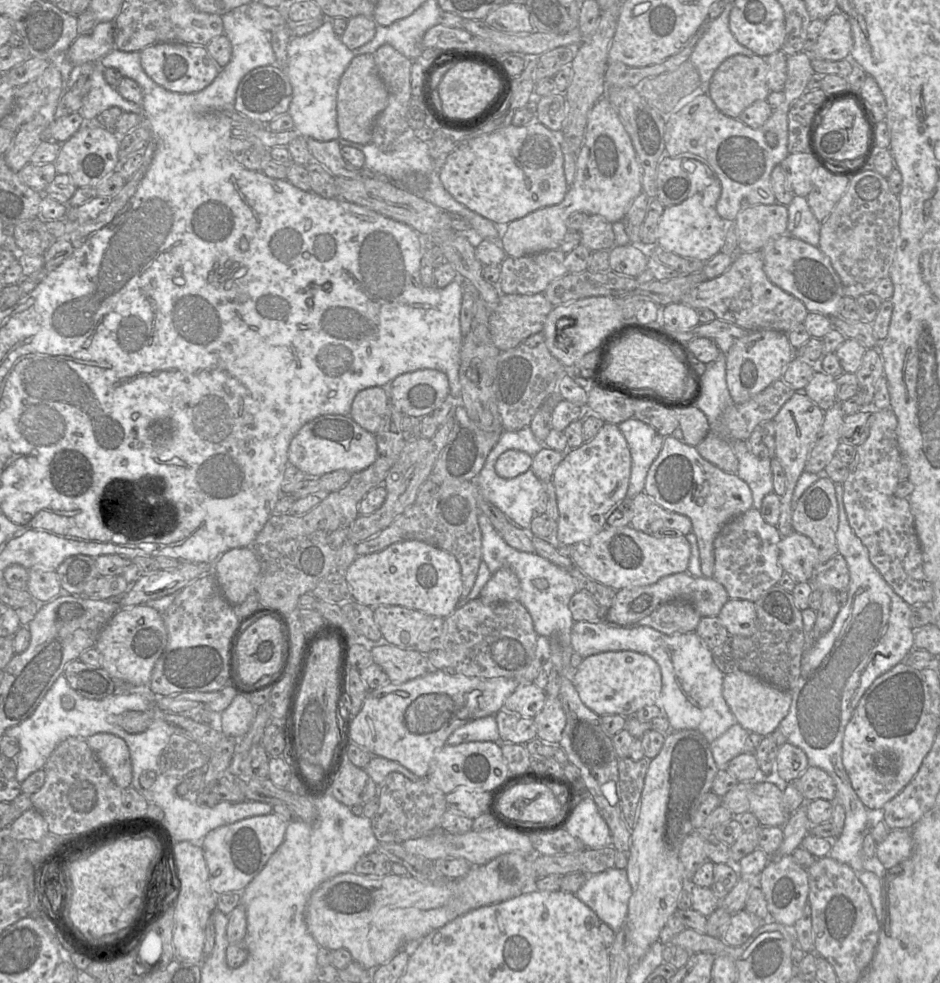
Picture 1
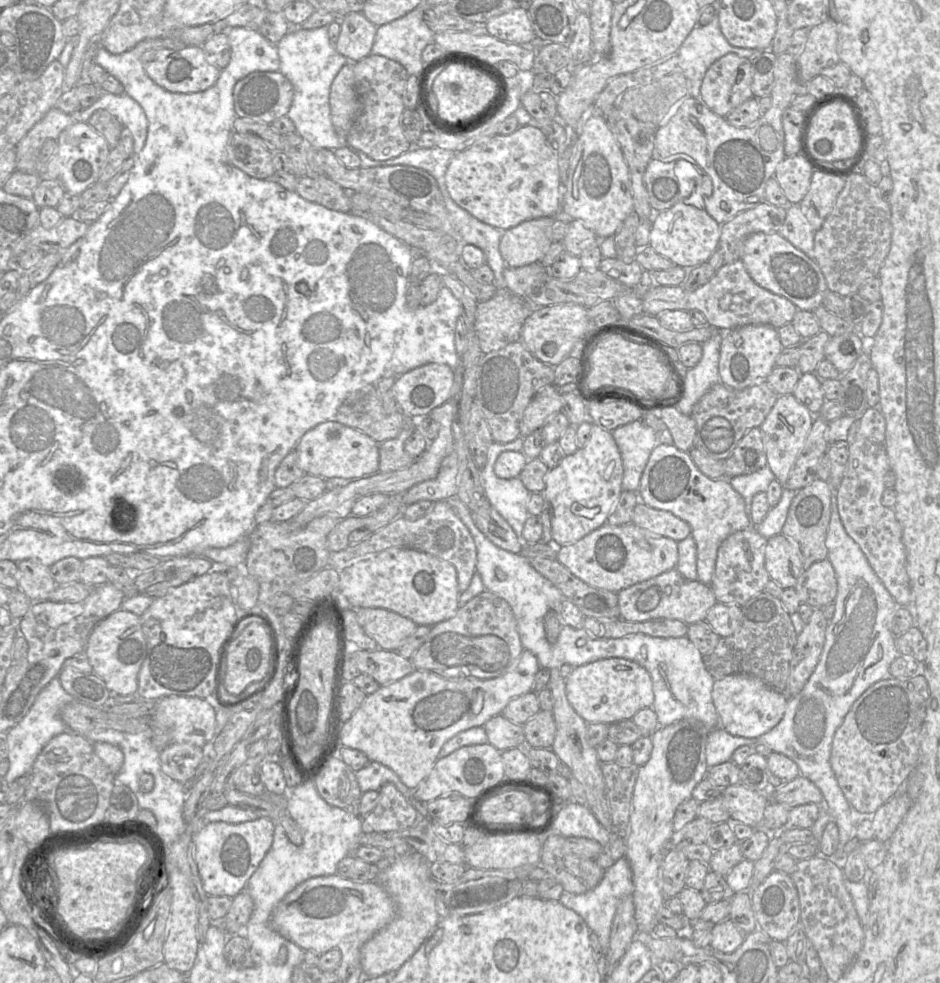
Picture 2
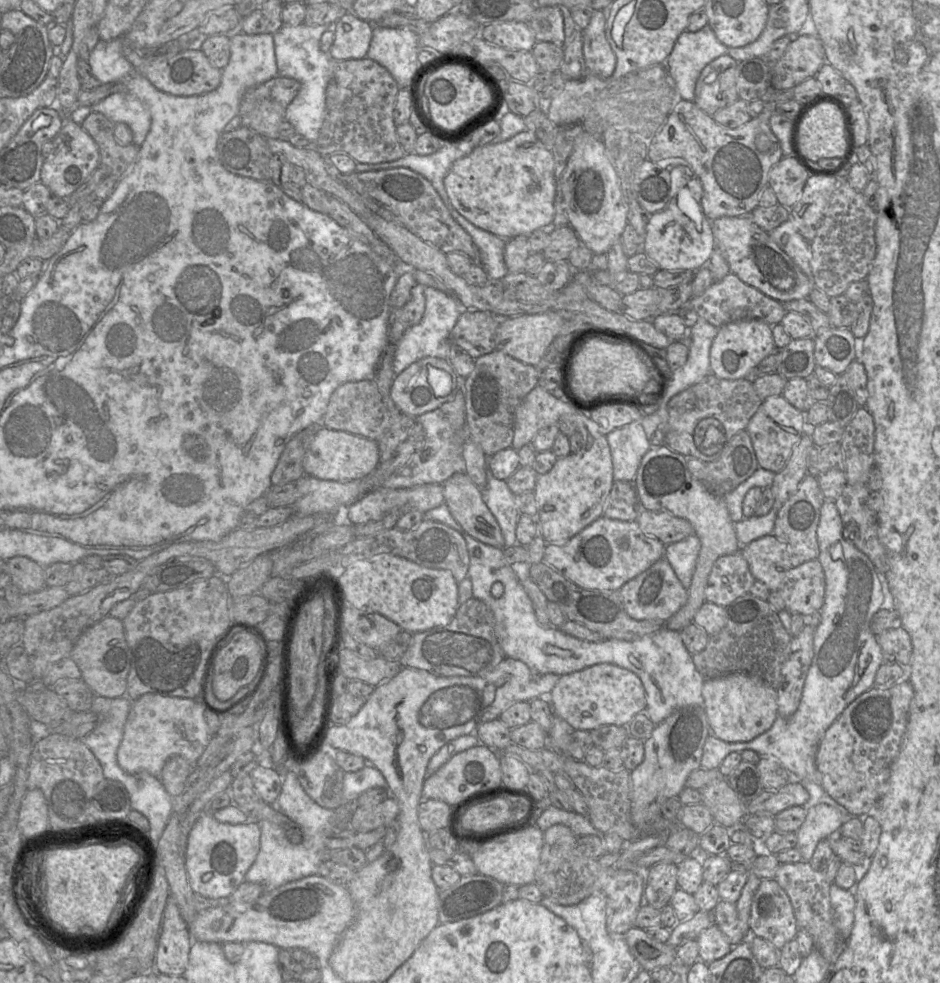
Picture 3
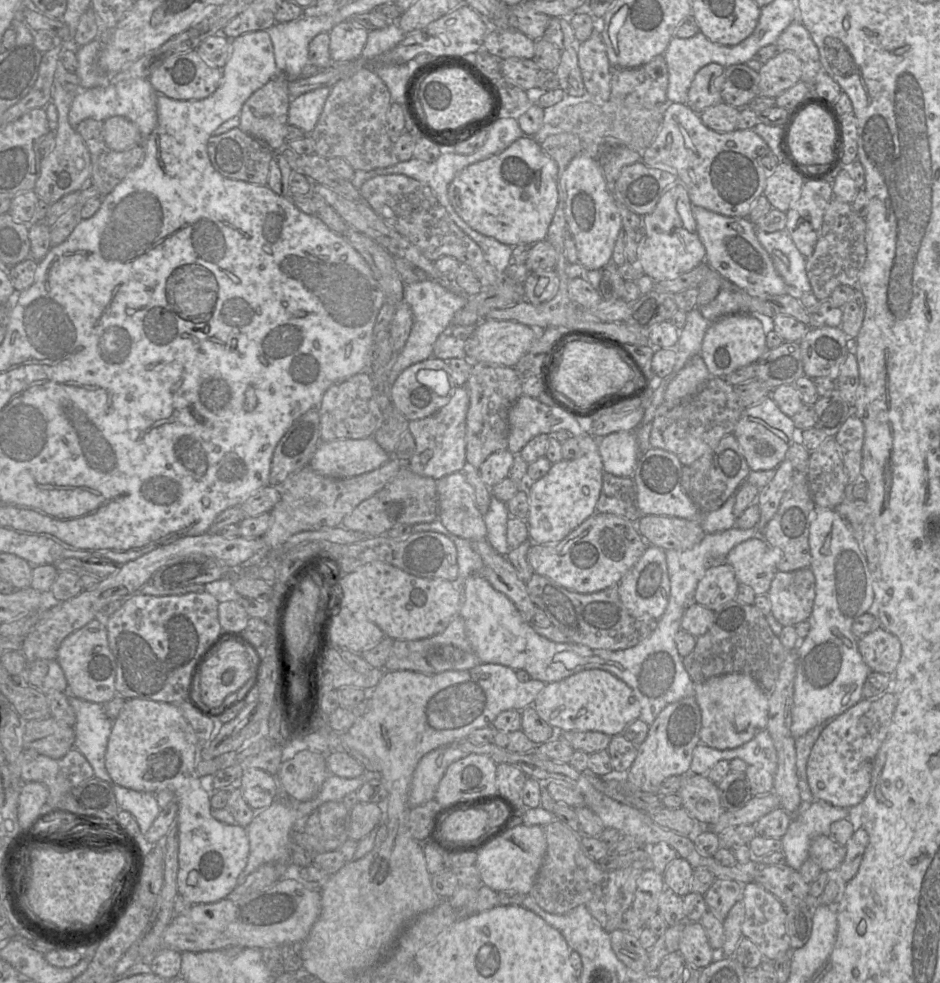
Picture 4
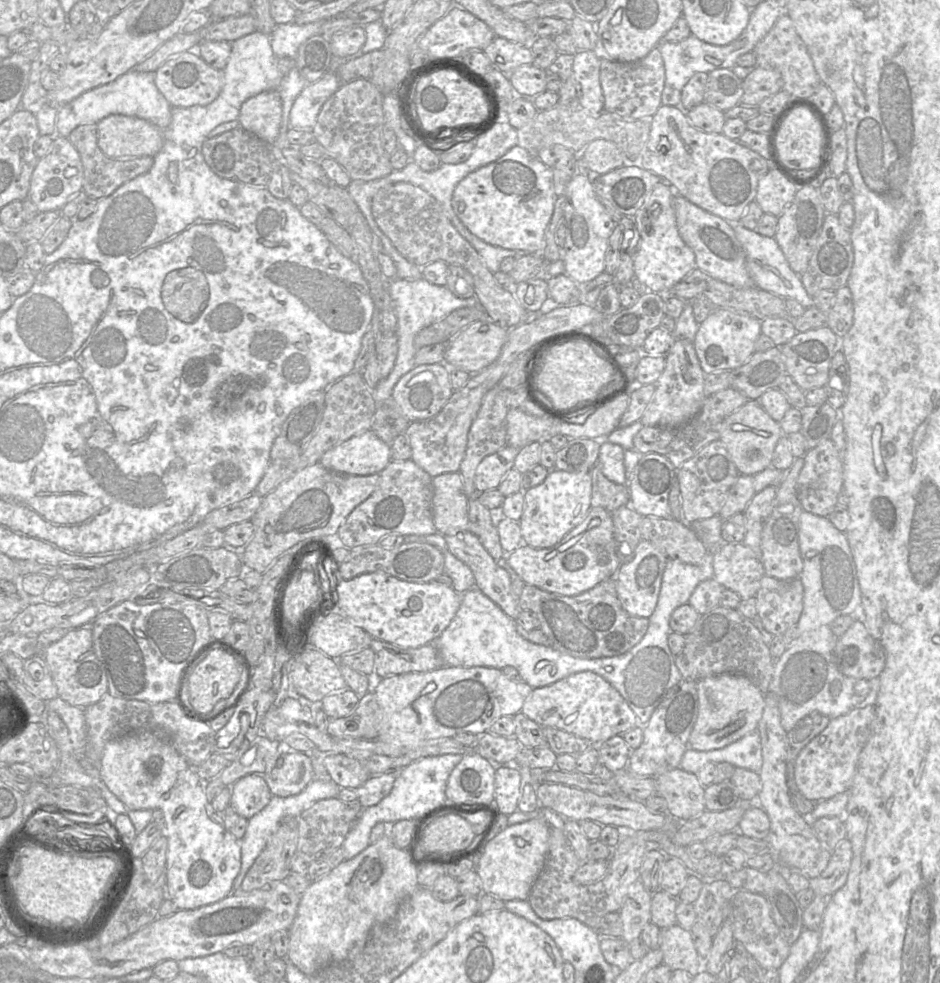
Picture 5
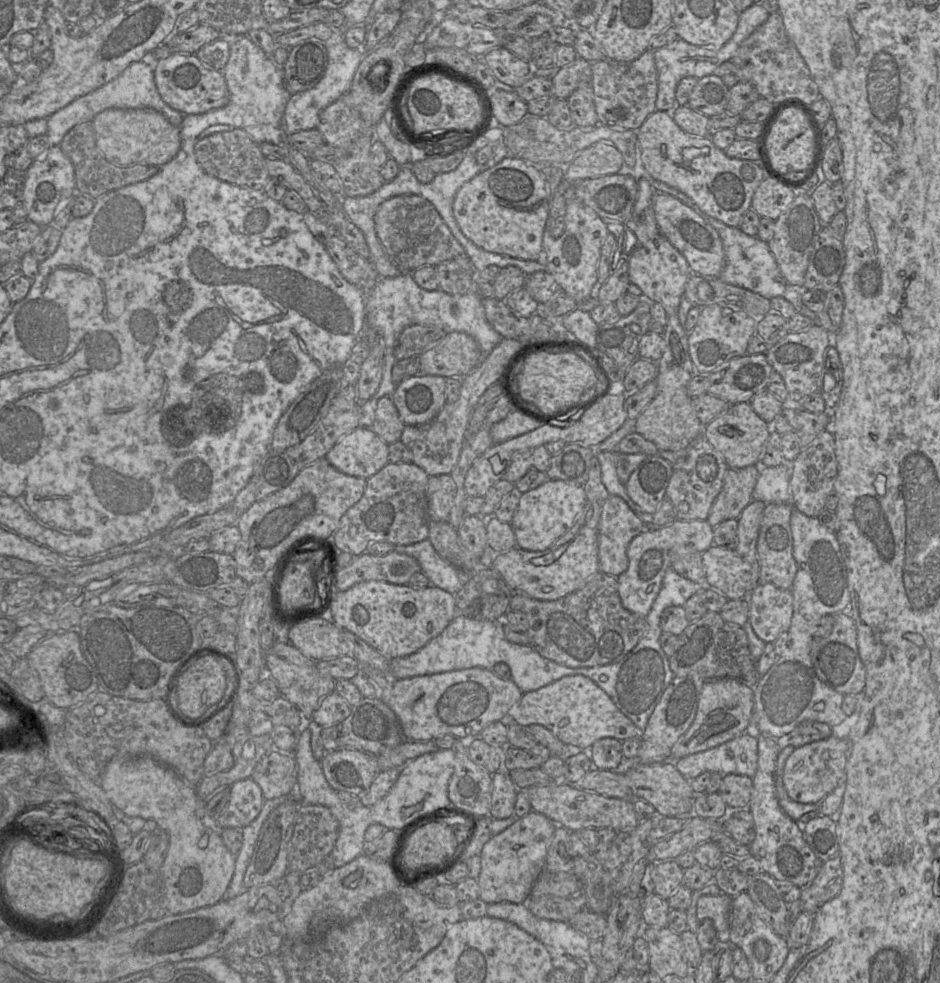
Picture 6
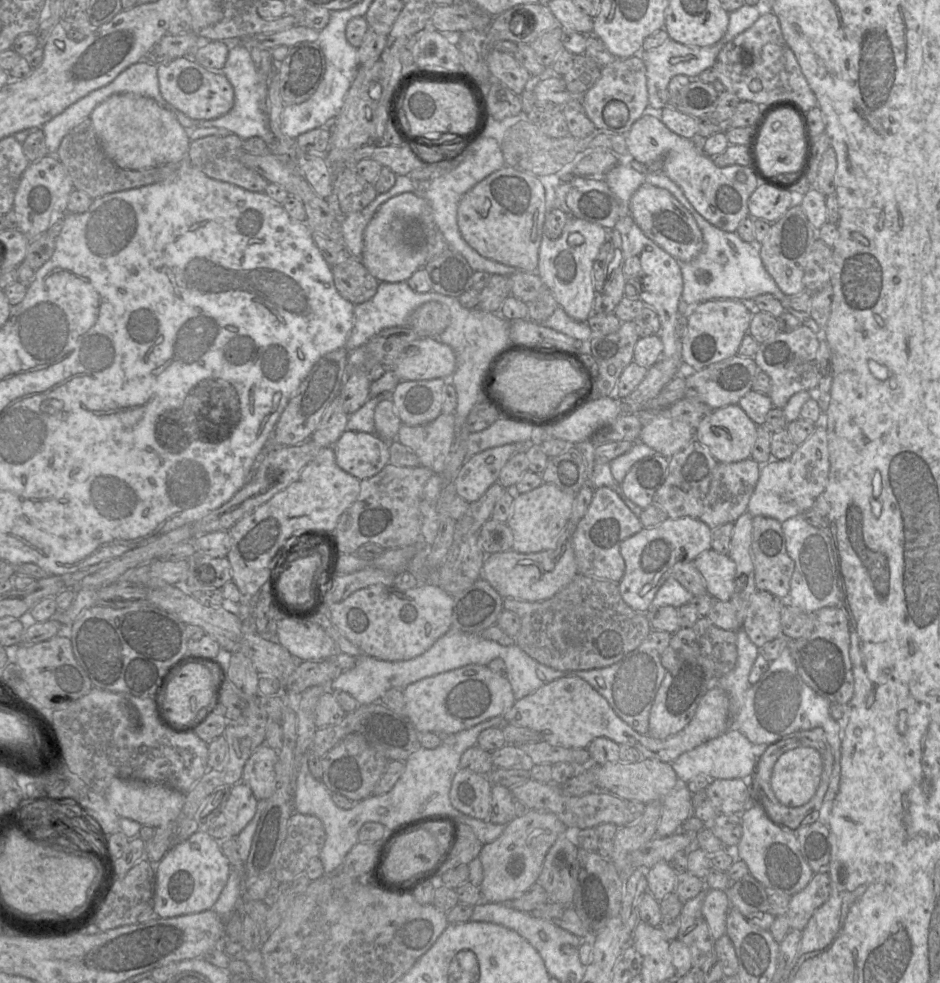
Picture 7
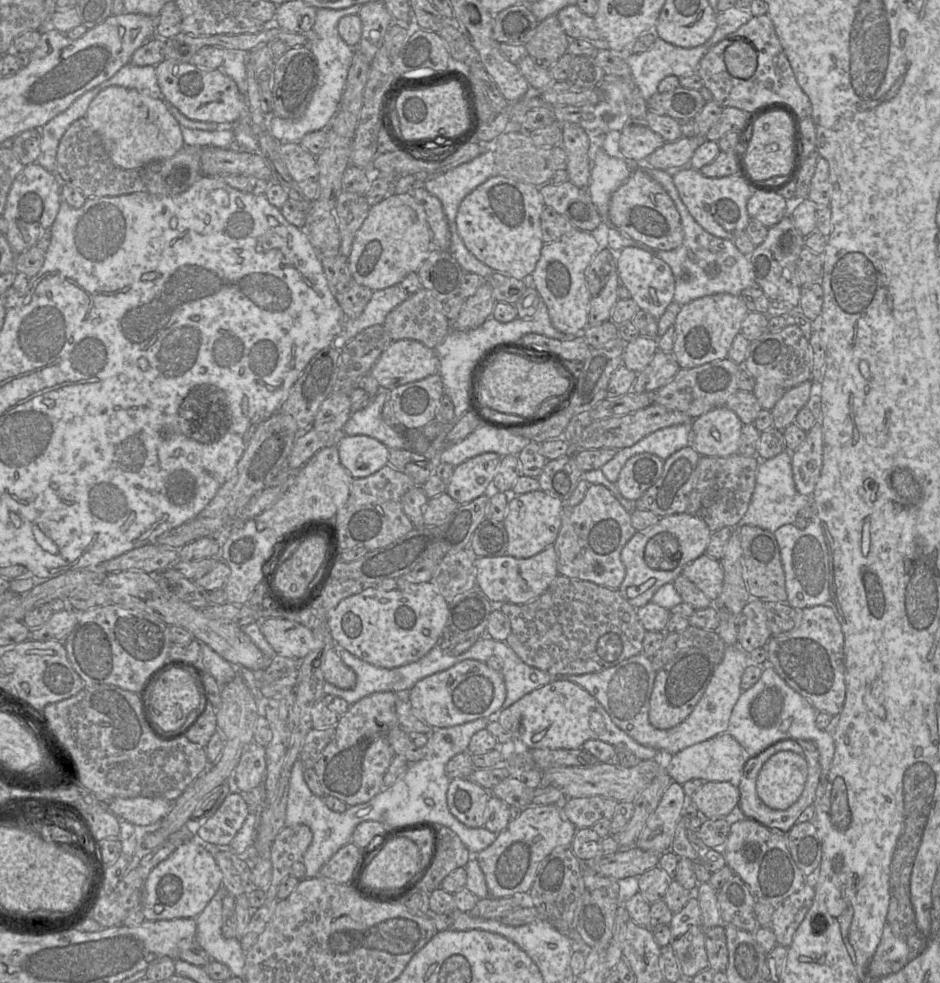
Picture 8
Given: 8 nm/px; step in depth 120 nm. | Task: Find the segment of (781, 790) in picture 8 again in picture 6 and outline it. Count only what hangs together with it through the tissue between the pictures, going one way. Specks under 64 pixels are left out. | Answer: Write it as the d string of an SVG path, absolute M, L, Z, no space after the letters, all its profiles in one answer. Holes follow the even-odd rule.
M830 737L796 748L787 758L783 784L787 795L798 803L821 803L841 781L846 783L846 764L852 750L849 738Z

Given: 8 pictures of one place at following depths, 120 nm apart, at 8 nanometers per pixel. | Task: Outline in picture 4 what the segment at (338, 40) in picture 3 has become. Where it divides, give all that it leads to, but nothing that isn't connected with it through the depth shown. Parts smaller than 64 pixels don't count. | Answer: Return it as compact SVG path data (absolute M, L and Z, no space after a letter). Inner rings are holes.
M345 20L329 32L329 51L332 62L352 62L361 57L368 38L368 30Z

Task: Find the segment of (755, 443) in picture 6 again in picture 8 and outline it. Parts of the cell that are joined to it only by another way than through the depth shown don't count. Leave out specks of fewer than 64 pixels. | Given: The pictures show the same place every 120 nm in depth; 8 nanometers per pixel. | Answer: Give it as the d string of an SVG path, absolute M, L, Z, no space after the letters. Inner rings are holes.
M728 407L714 408L693 419L689 446L701 456L737 454L742 426L740 418Z

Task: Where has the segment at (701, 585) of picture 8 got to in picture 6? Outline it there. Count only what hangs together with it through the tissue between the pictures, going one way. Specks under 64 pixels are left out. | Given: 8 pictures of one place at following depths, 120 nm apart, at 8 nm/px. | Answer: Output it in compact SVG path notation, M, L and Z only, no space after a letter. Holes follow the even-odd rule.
M712 545L702 554L706 585L728 600L748 598L753 575L748 563L735 550Z

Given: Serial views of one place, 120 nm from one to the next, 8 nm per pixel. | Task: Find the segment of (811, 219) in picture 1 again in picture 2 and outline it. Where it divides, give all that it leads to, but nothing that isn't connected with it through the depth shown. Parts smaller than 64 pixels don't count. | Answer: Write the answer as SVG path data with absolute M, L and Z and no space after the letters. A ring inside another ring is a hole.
M799 204L787 207L787 216L777 233L815 260L814 236L816 232L803 214Z

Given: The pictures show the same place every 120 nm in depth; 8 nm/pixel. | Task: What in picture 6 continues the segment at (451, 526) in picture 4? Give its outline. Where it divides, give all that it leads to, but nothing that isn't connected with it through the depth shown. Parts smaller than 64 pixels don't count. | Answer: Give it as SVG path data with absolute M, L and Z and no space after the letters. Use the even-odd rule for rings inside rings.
M450 474L430 476L426 486L429 520L448 522L455 495L455 482Z

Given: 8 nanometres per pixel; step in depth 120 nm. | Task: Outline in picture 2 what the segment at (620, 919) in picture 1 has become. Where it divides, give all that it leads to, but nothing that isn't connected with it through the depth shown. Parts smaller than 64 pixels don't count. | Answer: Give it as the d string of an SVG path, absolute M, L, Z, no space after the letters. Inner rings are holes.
M626 857L615 861L614 865L604 871L604 876L597 886L583 894L564 892L559 902L575 911L586 922L588 927L597 935L605 955L610 939L612 922L619 902L627 896L632 896L634 889L632 871Z

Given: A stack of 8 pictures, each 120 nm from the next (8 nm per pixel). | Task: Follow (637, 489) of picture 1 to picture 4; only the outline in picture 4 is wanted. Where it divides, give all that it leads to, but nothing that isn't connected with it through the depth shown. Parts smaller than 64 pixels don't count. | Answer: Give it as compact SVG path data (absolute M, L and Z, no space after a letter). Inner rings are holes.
M618 431L598 439L604 472L617 477L632 477L639 461L639 446L634 431Z

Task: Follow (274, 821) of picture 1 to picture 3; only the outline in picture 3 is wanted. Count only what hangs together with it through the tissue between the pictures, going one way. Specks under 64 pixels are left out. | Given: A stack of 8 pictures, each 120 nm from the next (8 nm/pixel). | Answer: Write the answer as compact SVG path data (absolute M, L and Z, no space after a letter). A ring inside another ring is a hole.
M204 812L191 829L186 846L186 870L195 894L214 900L227 898L244 881L260 851L261 830L256 822L228 824Z

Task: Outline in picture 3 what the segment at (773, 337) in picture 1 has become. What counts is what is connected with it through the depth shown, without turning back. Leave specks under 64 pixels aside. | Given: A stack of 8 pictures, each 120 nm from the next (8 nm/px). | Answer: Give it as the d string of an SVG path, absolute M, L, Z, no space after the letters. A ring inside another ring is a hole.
M740 320L718 328L710 348L711 372L718 378L744 379L748 373L776 349L772 326L759 320Z

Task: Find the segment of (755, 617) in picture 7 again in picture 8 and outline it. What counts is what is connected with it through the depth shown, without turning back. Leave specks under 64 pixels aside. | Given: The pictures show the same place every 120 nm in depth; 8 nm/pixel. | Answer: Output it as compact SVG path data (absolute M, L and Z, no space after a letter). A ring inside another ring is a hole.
M751 597L739 617L738 646L747 653L766 645L771 637L763 601Z

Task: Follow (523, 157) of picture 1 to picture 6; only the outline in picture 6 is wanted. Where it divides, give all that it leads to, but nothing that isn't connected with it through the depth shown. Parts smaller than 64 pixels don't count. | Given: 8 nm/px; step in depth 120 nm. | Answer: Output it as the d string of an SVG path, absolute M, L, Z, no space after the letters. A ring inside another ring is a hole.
M508 156L457 191L453 213L462 233L483 250L545 265L542 240L549 208L550 194L541 169Z

